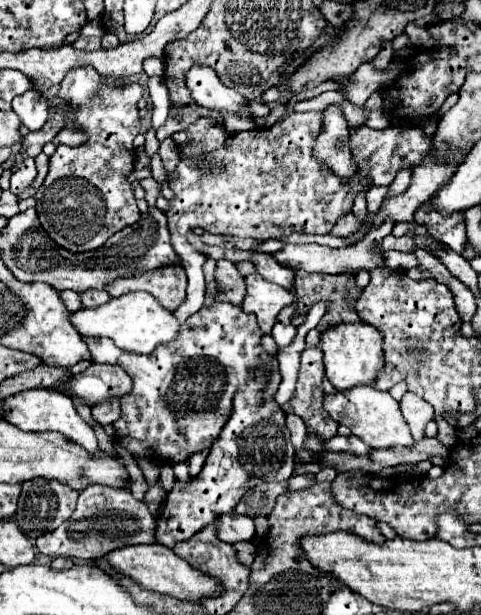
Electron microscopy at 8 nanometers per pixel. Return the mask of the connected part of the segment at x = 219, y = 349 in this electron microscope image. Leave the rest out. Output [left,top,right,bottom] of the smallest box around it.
[86,302,280,462]

